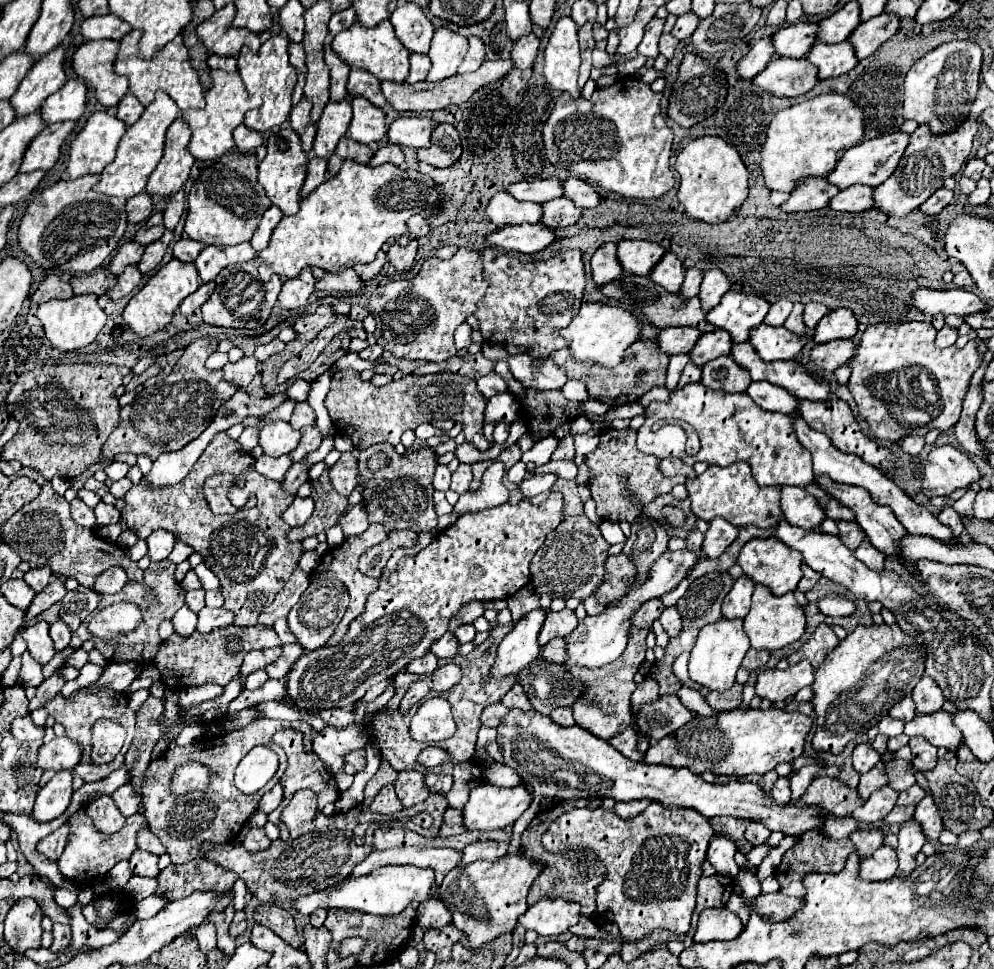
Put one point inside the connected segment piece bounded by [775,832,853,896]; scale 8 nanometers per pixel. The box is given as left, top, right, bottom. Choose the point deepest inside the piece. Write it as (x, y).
(812, 853)

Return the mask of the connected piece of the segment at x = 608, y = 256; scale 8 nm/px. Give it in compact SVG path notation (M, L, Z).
M607 242L603 244L591 258L591 272L593 272L593 282L597 286L603 286L607 282L619 280L625 270L621 268L619 260L617 260L617 244L615 242Z

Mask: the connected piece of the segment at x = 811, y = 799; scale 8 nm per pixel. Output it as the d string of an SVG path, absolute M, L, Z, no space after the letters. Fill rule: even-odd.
M817 776L801 797L801 804L815 804L833 816L847 816L863 804L857 790L851 790L837 778Z

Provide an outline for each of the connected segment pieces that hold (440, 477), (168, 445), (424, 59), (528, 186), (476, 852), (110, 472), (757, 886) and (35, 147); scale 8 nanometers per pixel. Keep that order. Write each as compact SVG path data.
M439 466L435 470L435 478L433 478L433 488L435 490L449 490L449 482L451 482L451 472L447 466Z
M217 338L195 340L185 348L177 366L163 382L143 388L133 404L123 406L119 428L113 430L105 442L103 460L111 460L119 452L131 452L131 454L145 452L155 460L159 454L179 450L191 440L195 440L209 426L217 408L239 390L239 386L223 378L223 370L205 368L205 360L213 352L217 352L217 346L219 346Z
M411 54L411 72L409 72L409 78L406 79L406 82L415 84L425 80L427 74L429 74L429 68L431 68L429 56L425 56L425 54Z
M545 178L545 180L535 180L535 182L517 182L507 188L517 200L529 200L537 204L545 204L553 198L563 196L561 180L557 178Z
M487 840L487 842L475 842L463 848L463 864L471 864L475 860L497 860L501 856L507 854L507 844L505 842L495 842L495 840Z
M113 462L109 468L105 468L105 474L107 474L107 478L111 478L111 480L121 480L121 478L125 478L127 470L129 470L129 464Z
M740 871L735 877L740 886L742 894L746 898L757 897L761 893L761 882L757 876L750 871Z
M59 122L49 124L27 148L23 156L23 164L19 172L33 172L33 170L51 170L61 154L63 140L73 132L75 122Z

